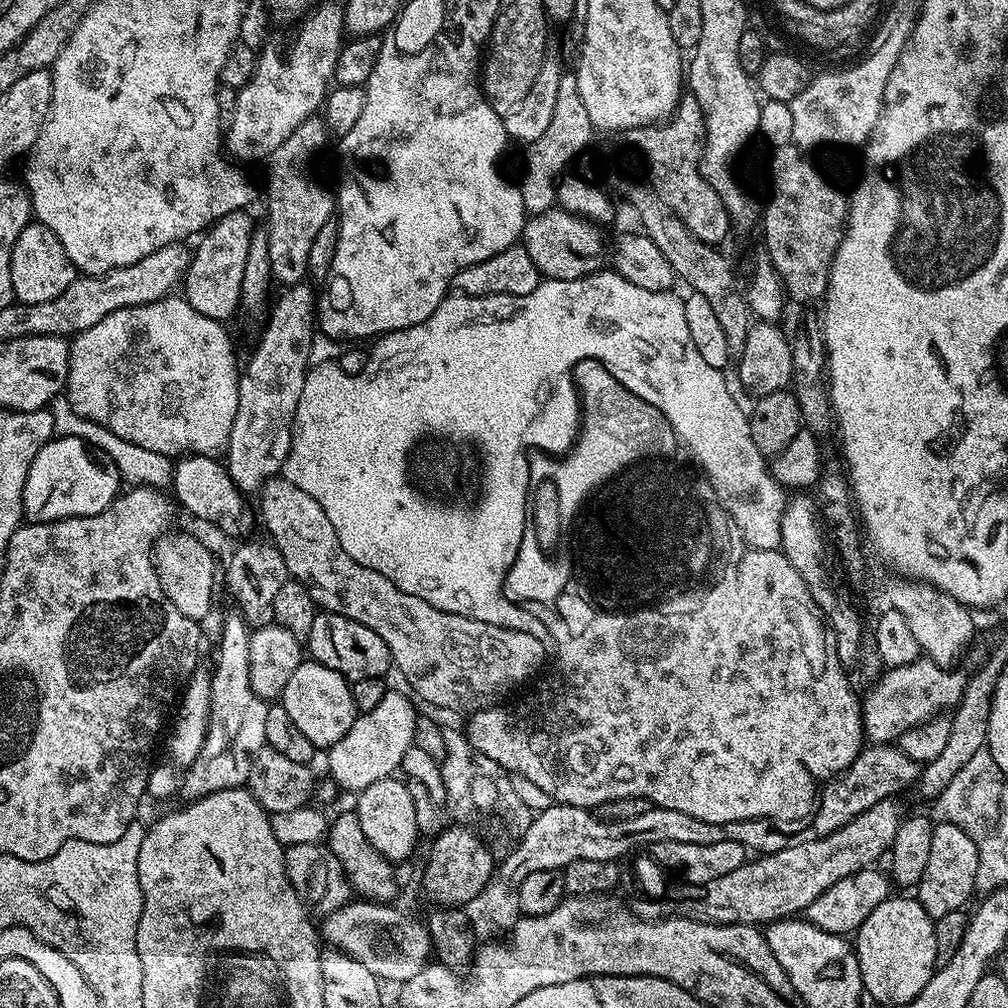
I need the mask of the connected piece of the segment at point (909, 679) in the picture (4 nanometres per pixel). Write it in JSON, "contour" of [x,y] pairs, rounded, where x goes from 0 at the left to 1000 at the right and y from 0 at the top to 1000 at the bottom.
{"contour":[[[920,653],[880,664],[855,690],[858,731],[866,739],[885,738],[899,724],[947,703],[958,680],[957,669],[948,666],[947,662],[937,663]]]}

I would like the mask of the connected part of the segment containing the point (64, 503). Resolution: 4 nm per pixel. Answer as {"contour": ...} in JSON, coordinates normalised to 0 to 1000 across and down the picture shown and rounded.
{"contour":[[[56,433],[34,450],[24,483],[24,511],[29,517],[45,520],[74,512],[101,510],[120,487],[119,467],[113,458],[96,450],[81,435]]]}

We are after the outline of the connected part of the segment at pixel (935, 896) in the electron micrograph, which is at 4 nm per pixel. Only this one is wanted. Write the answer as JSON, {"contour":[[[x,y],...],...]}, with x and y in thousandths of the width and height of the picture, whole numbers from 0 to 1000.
{"contour":[[[929,817],[923,831],[923,851],[919,854],[919,867],[915,867],[913,876],[907,881],[908,892],[912,893],[915,903],[919,903],[919,907],[924,909],[926,914],[935,911],[935,907],[953,904],[957,900],[955,897],[968,885],[969,871],[970,839],[966,839],[966,831],[962,831],[958,823],[945,817]]]}

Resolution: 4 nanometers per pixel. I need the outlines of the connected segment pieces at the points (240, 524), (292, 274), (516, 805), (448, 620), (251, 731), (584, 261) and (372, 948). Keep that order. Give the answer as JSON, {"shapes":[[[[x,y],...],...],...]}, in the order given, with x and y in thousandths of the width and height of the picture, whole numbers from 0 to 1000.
{"shapes":[[[[180,451],[171,465],[169,488],[174,499],[182,507],[184,504],[188,511],[199,512],[204,519],[219,524],[224,531],[242,534],[249,529],[246,527],[250,524],[250,512],[252,516],[251,501],[250,504],[246,501],[247,493],[238,487],[238,483],[228,474],[225,463],[217,455],[208,452]]],[[[316,114],[304,117],[276,149],[266,154],[261,164],[262,175],[266,178],[266,220],[268,264],[271,275],[282,284],[297,282],[307,273],[306,257],[308,244],[315,233],[315,228],[331,214],[331,194],[328,189],[316,187],[306,176],[306,162],[313,155],[313,150],[327,139],[324,123]]],[[[460,736],[443,739],[437,767],[440,773],[442,806],[444,802],[445,808],[452,813],[449,814],[471,825],[489,851],[505,849],[522,827],[530,809],[514,792],[507,779],[507,769],[486,752],[473,748]]],[[[281,471],[270,473],[258,483],[256,489],[258,495],[258,504],[256,500],[256,512],[262,515],[262,520],[266,523],[264,528],[265,535],[273,540],[274,545],[280,550],[280,554],[284,558],[284,565],[289,574],[295,575],[297,579],[303,579],[308,585],[308,589],[312,593],[314,604],[330,607],[331,609],[339,609],[343,613],[347,613],[351,617],[359,617],[359,621],[363,621],[367,625],[371,625],[371,629],[375,629],[375,633],[379,633],[379,637],[383,637],[383,641],[389,650],[389,657],[392,666],[397,666],[399,670],[405,674],[405,679],[422,694],[425,698],[430,698],[433,702],[445,702],[448,706],[460,706],[459,708],[467,708],[477,706],[480,702],[487,702],[495,699],[499,690],[504,690],[511,685],[515,679],[520,679],[536,662],[540,659],[540,647],[542,640],[534,637],[534,633],[530,633],[530,629],[522,629],[514,625],[506,625],[498,621],[486,621],[482,617],[474,617],[470,613],[462,613],[454,609],[446,609],[435,605],[431,601],[427,601],[427,597],[423,597],[419,593],[415,593],[411,589],[403,589],[395,581],[391,581],[391,577],[387,577],[385,571],[375,569],[375,565],[367,565],[363,562],[359,562],[355,558],[351,558],[351,554],[347,554],[347,550],[343,550],[343,546],[339,546],[339,538],[335,538],[335,530],[331,530],[331,522],[327,519],[327,514],[323,514],[323,506],[319,506],[319,502],[315,498],[312,498],[312,494],[308,494],[308,490],[304,490],[304,486],[296,486],[296,482],[292,482],[292,478],[282,475]]],[[[227,606],[222,612],[220,629],[216,636],[218,648],[214,651],[214,663],[209,664],[210,684],[208,685],[208,708],[206,709],[206,723],[200,744],[196,752],[182,767],[177,778],[178,789],[183,789],[184,795],[199,794],[201,790],[212,788],[216,784],[225,782],[240,782],[246,777],[248,756],[250,749],[256,743],[263,741],[264,732],[264,708],[268,698],[265,693],[258,691],[249,683],[248,675],[248,635],[251,624],[242,616],[237,606]]],[[[557,206],[529,211],[520,222],[516,241],[541,277],[567,279],[594,269],[601,260],[598,230],[587,219]]],[[[360,891],[350,892],[343,899],[320,910],[320,932],[340,947],[359,954],[359,958],[363,958],[363,962],[367,962],[367,966],[371,966],[374,972],[386,972],[390,978],[401,976],[426,956],[431,945],[422,914],[412,913],[393,900],[397,899],[375,897]]]]}

